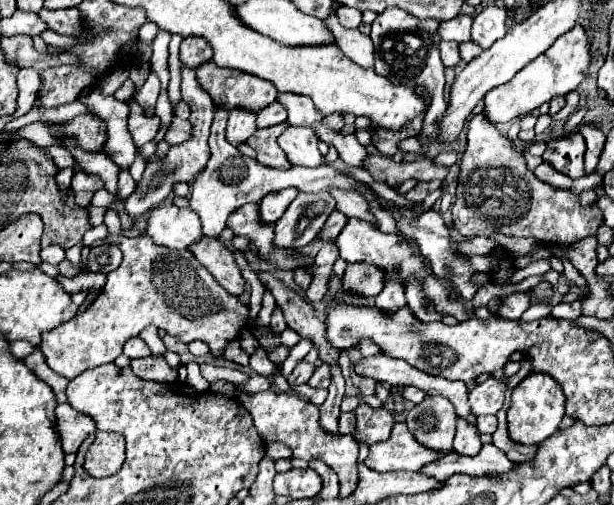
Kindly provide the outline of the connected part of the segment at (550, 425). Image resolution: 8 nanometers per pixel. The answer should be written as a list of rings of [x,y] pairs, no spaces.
[[[540,373],[528,375],[514,391],[512,391],[512,401],[508,409],[508,433],[510,439],[520,443],[520,445],[540,445],[544,439],[554,435],[558,431],[558,425],[564,417],[564,393],[560,391],[560,385]]]

